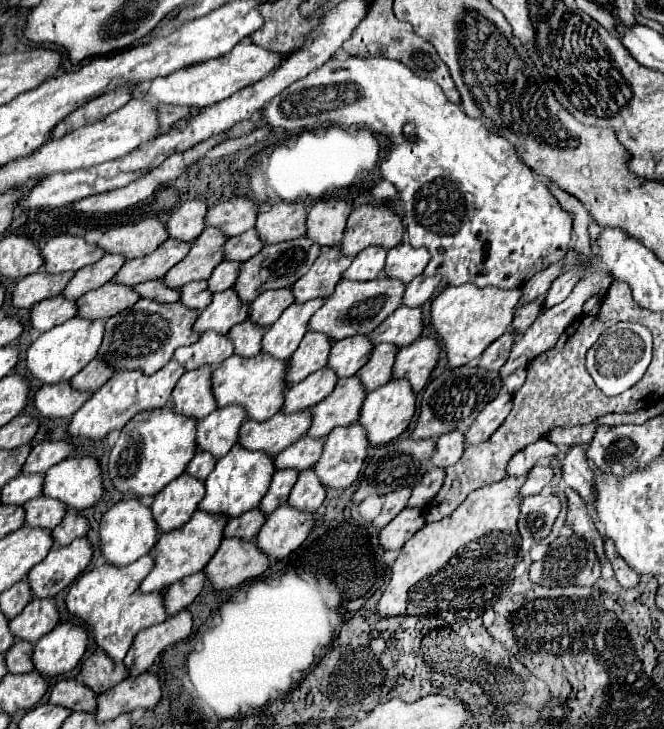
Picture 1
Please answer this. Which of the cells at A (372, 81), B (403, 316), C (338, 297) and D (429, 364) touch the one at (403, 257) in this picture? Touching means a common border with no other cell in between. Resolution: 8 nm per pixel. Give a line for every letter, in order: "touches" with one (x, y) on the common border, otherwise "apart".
A: touches (419, 247)
B: apart
C: touches (400, 280)
D: apart

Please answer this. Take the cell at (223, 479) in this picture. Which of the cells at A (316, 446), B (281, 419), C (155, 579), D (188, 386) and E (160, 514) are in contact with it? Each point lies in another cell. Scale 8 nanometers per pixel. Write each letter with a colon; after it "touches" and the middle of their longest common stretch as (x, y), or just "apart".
A: touches (274, 463)
B: touches (255, 449)
C: touches (213, 513)
D: apart
E: touches (204, 494)

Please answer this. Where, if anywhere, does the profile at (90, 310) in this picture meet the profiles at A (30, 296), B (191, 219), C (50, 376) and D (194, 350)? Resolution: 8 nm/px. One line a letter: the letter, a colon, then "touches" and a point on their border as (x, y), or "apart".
A: apart
B: apart
C: touches (90, 318)
D: apart

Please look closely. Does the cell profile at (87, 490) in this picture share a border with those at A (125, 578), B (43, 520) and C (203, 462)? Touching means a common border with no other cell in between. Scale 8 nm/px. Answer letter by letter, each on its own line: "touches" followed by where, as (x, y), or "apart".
A: apart
B: touches (56, 499)
C: apart

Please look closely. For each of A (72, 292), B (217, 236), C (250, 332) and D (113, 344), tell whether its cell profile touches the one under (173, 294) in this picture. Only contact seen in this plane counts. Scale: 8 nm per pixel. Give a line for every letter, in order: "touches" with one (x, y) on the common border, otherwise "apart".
A: apart
B: touches (168, 285)
C: apart
D: touches (159, 300)

